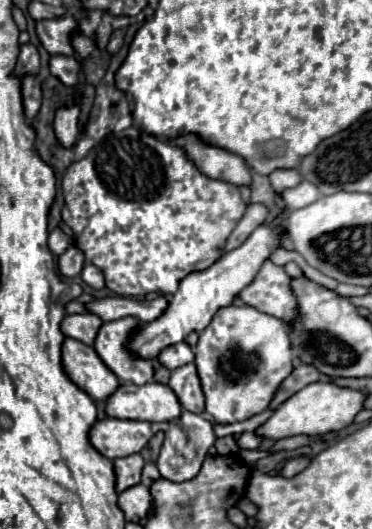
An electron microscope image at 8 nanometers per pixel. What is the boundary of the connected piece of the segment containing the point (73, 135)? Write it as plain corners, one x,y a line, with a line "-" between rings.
78,105
72,107
64,107
56,113
54,119
54,129
56,129
56,137
64,147
72,147
78,139
78,115
80,109

